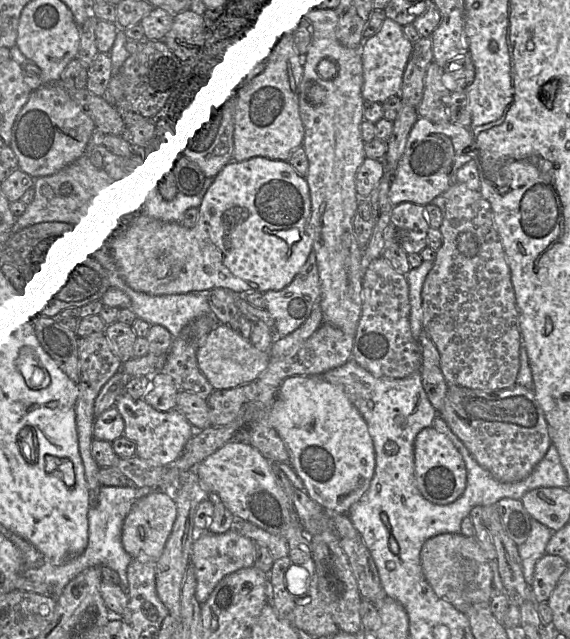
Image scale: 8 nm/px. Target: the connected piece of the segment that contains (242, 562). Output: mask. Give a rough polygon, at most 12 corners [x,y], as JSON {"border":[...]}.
{"border":[[231,528],[199,532],[191,563],[196,597],[254,566],[255,543]]}

